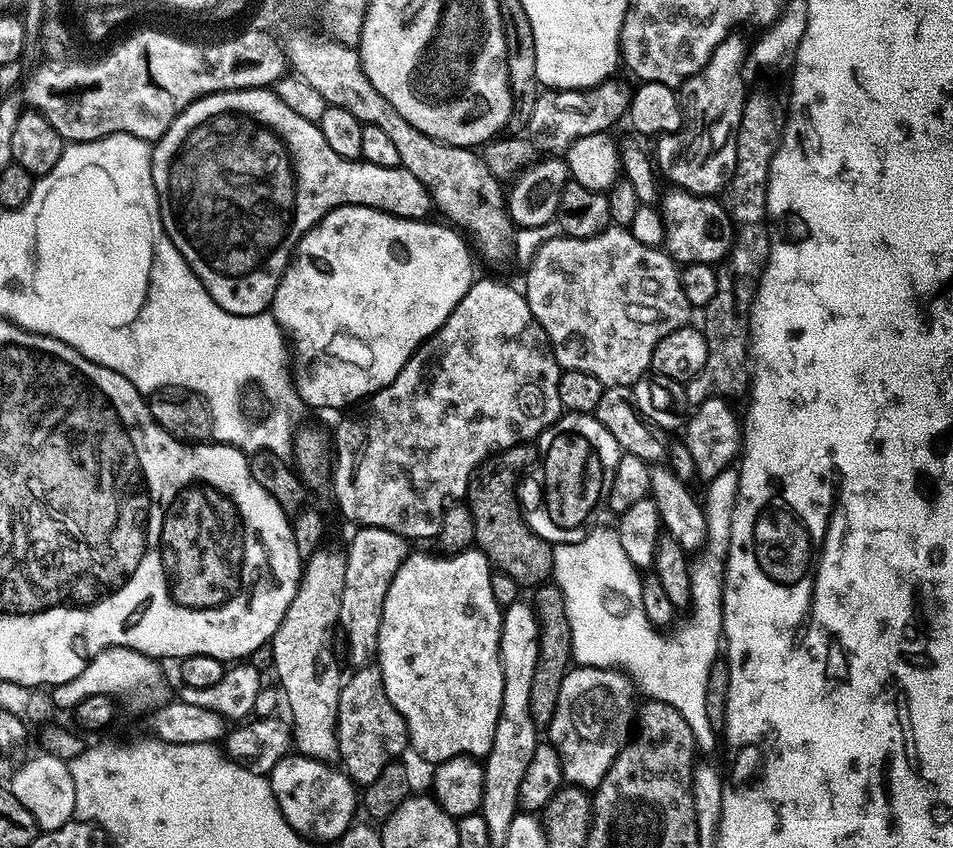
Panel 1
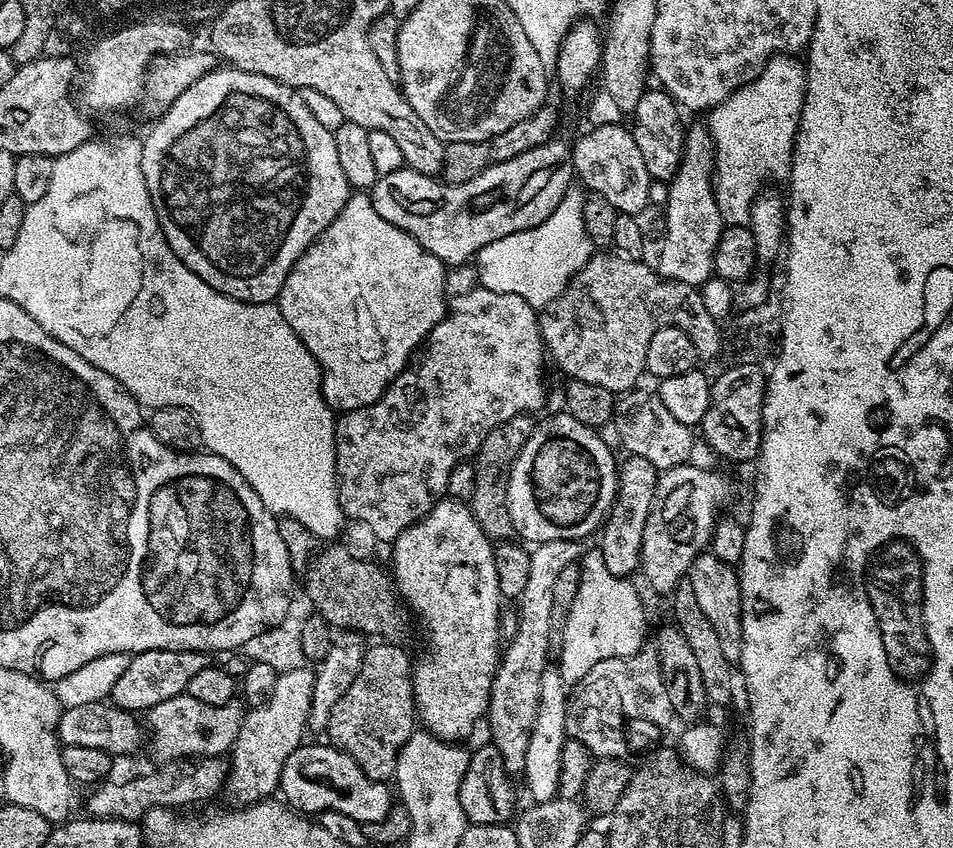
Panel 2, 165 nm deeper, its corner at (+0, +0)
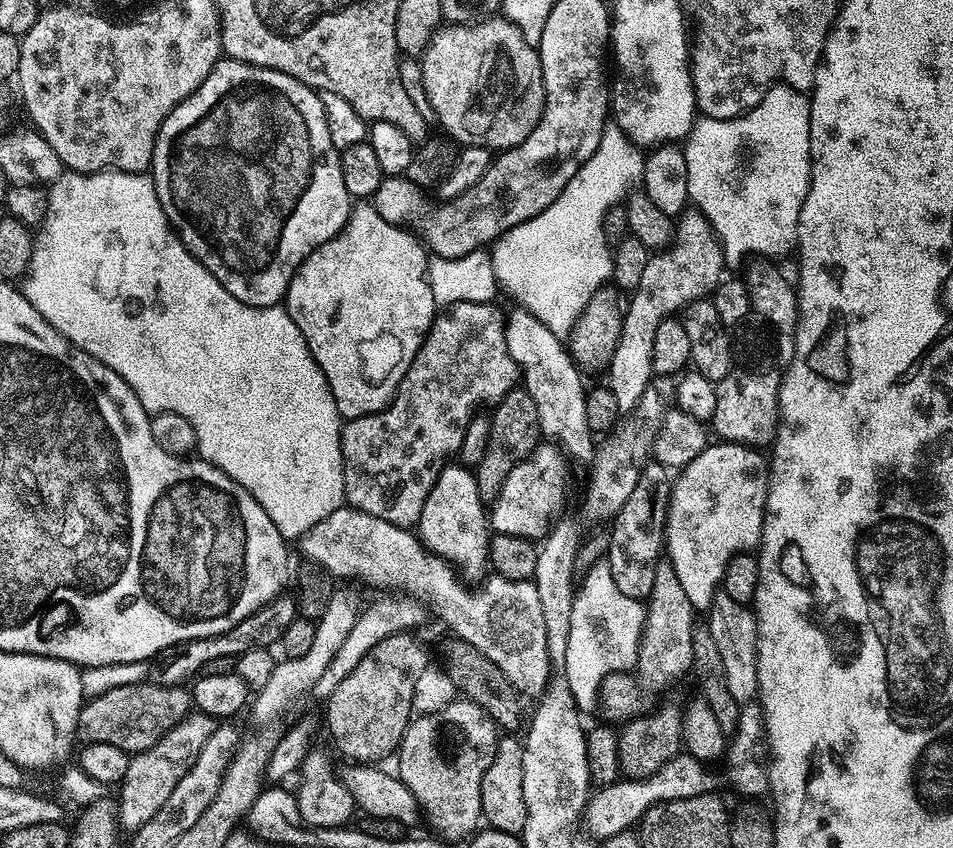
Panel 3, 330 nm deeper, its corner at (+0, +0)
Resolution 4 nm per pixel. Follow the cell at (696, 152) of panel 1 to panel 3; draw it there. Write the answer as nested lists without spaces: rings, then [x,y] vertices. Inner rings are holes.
[[[688,210],[675,221],[676,237],[670,247],[649,255],[646,270],[638,286],[630,294],[628,312],[623,313],[618,346],[608,359],[606,386],[618,402],[622,414],[630,413],[638,406],[638,398],[646,394],[653,383],[654,334],[658,322],[673,317],[679,310],[687,309],[696,300],[703,300],[716,291],[725,271],[724,252],[716,231],[701,212]]]

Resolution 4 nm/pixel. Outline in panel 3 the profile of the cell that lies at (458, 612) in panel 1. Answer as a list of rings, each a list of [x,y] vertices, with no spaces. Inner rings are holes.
[[[449,463],[438,474],[430,494],[426,498],[426,506],[422,506],[418,535],[429,552],[435,552],[442,559],[457,569],[465,568],[468,572],[483,573],[488,564],[488,541],[490,539],[490,520],[486,515],[486,501],[478,494],[476,473],[471,467],[459,463]]]

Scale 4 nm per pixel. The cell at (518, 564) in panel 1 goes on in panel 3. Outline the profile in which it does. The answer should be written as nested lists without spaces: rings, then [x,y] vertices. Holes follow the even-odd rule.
[[[522,386],[511,388],[504,397],[491,409],[490,442],[486,442],[486,455],[482,462],[474,466],[478,494],[486,502],[495,500],[502,490],[502,482],[510,475],[510,470],[518,466],[541,443],[538,406],[534,398]]]

